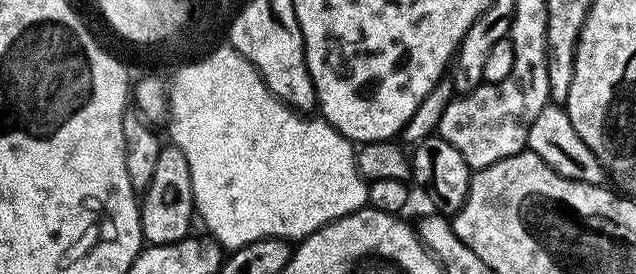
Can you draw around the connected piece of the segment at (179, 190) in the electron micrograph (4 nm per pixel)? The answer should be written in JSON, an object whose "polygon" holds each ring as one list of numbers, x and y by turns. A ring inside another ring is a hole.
{"polygon":[[171,144,161,145,158,161,154,167,154,176,142,192,140,204,140,227,144,233,144,242,149,246,174,244,193,233,194,192,190,184,190,164,186,164,186,152]]}

